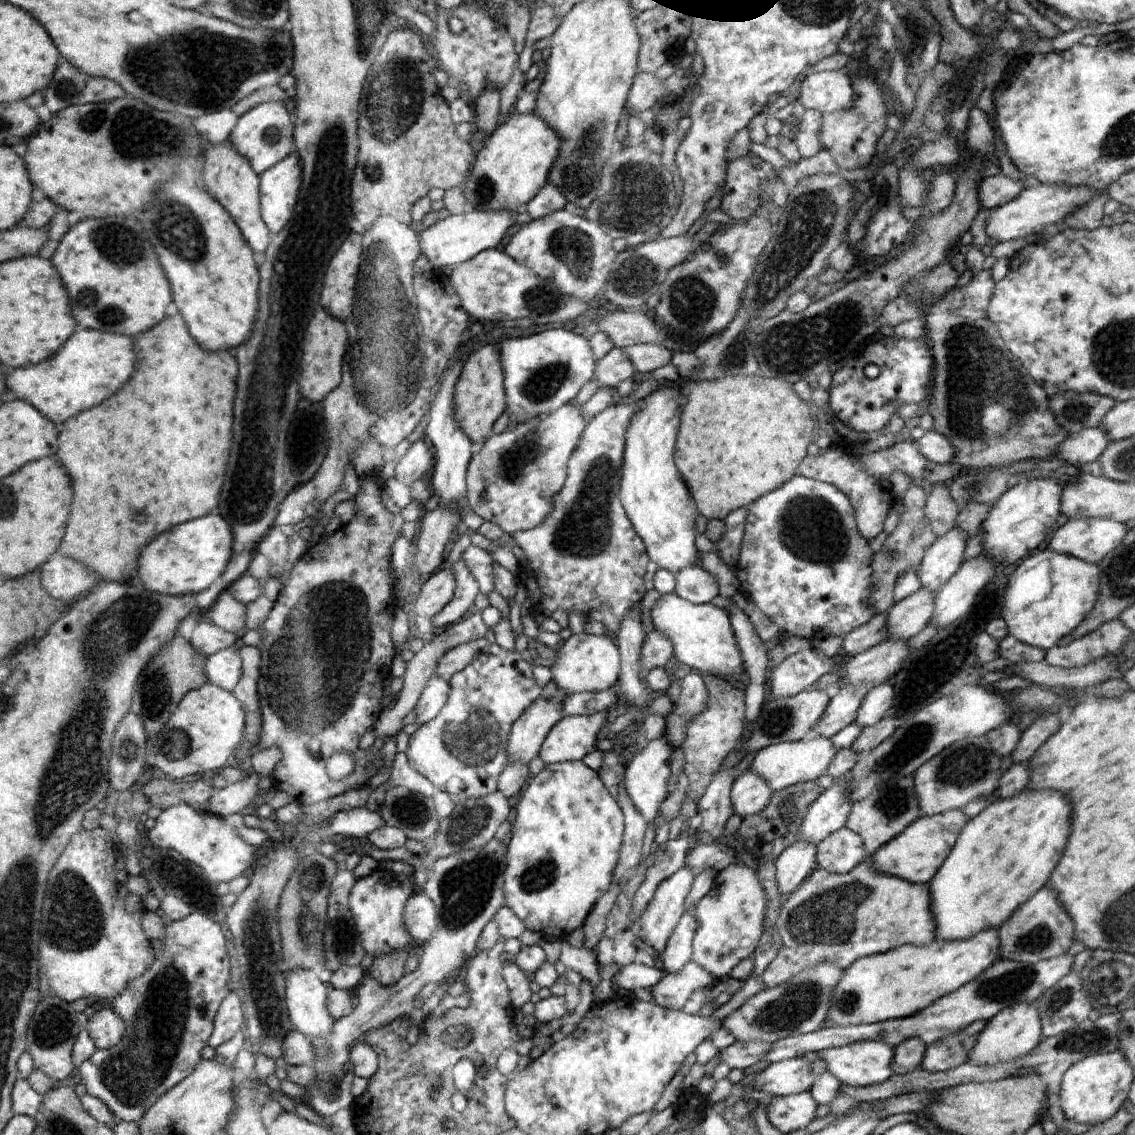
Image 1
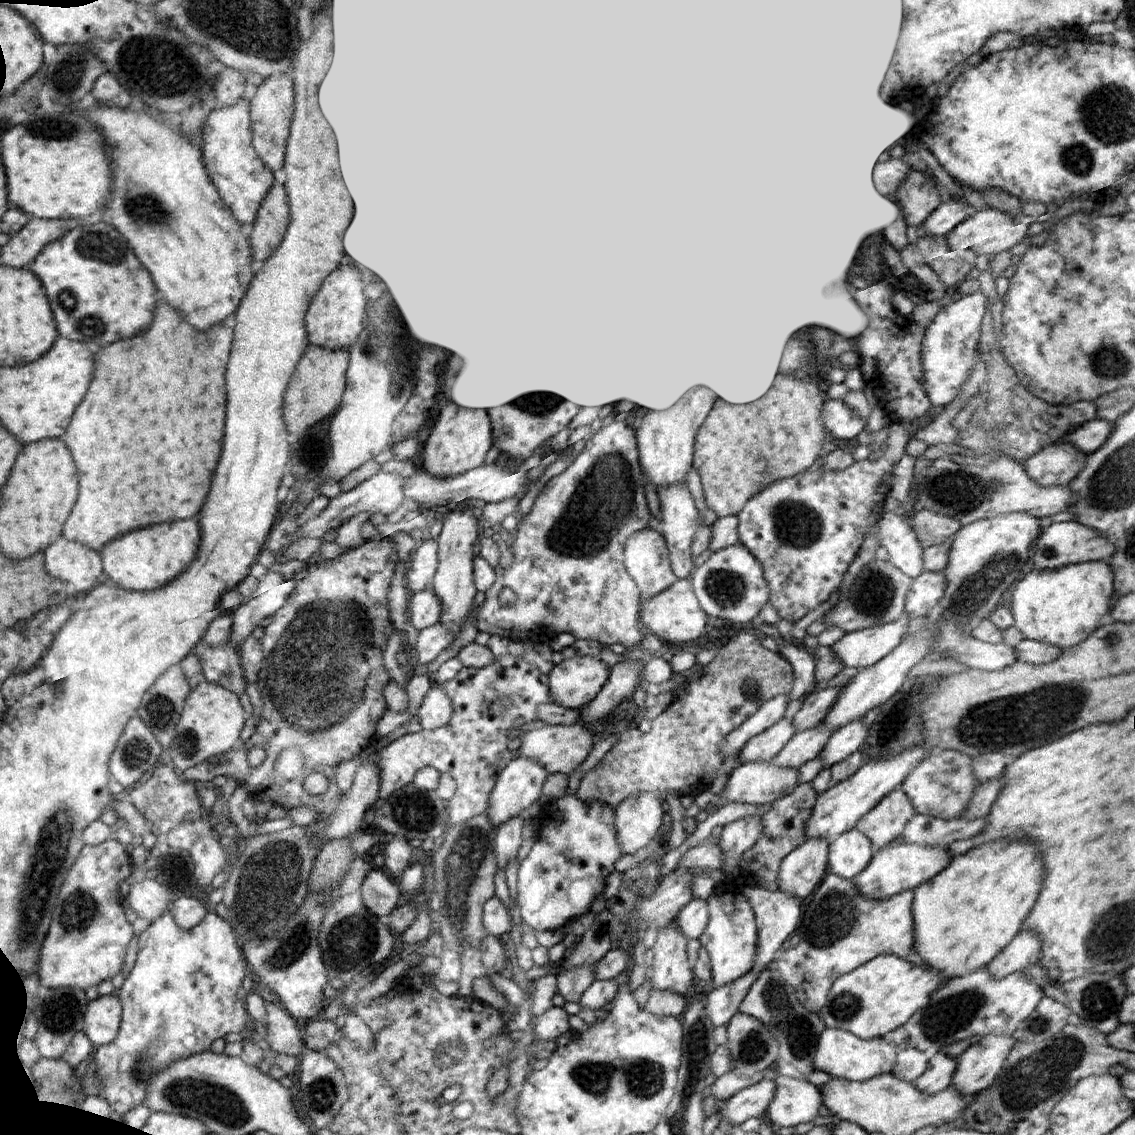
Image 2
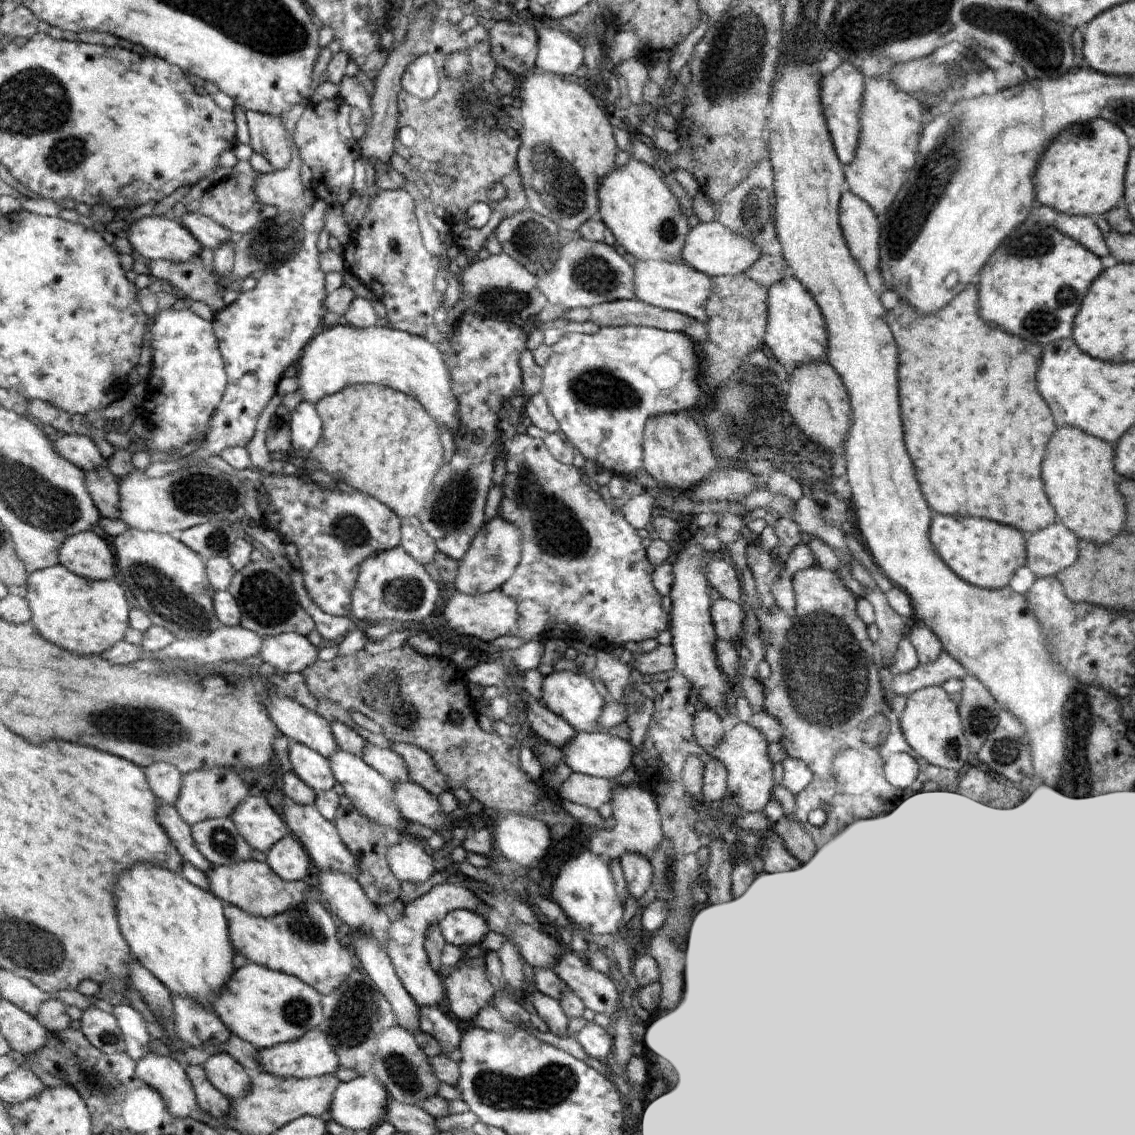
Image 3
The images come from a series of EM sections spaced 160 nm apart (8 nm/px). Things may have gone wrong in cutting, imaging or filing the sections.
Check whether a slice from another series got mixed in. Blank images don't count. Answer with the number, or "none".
none

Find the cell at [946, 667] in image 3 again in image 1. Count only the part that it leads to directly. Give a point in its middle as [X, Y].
[224, 669]

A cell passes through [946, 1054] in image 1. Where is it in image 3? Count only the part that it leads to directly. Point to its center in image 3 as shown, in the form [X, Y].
[212, 1102]

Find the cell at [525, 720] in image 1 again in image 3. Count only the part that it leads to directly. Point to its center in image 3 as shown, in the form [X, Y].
[637, 831]

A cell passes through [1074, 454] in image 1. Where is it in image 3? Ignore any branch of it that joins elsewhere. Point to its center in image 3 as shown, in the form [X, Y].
[102, 487]

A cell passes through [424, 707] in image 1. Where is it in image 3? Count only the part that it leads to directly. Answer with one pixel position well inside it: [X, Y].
[706, 727]

